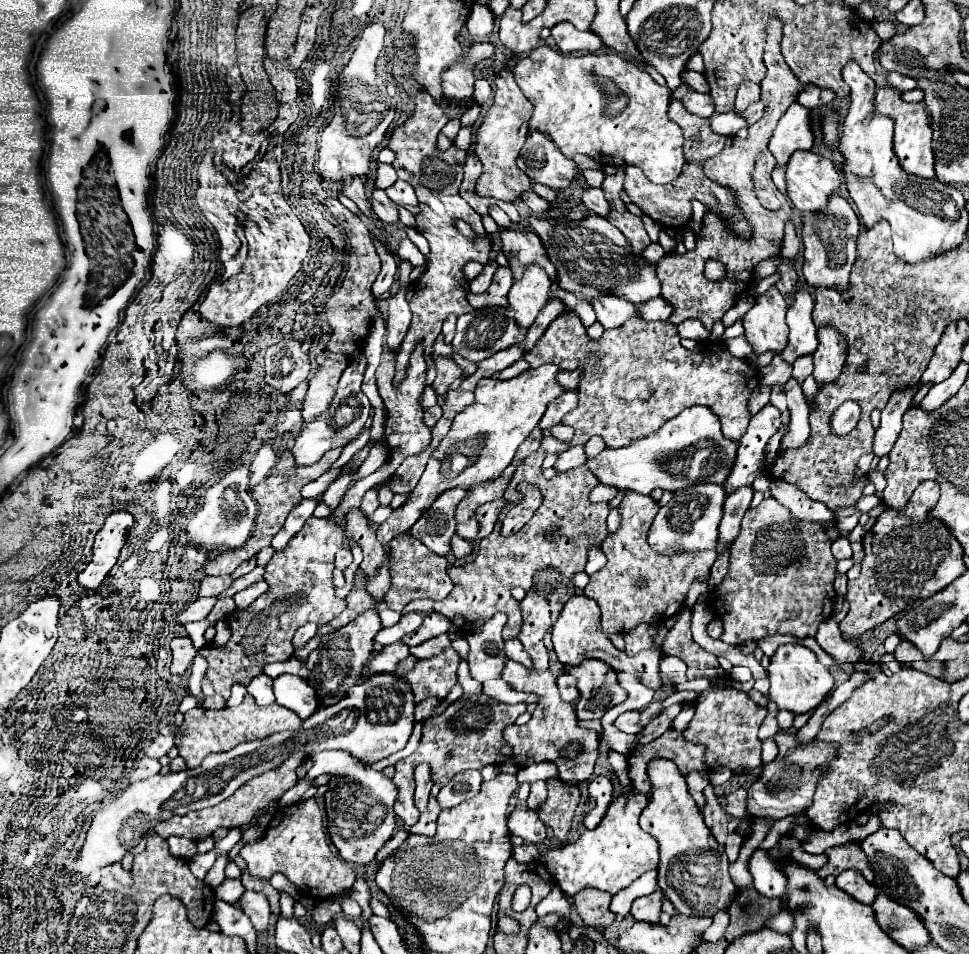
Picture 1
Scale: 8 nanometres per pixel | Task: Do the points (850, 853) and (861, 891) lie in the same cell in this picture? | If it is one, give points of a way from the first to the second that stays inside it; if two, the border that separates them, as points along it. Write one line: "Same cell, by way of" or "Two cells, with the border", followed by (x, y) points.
Two cells, with the border (836, 877), (845, 870), (853, 869), (858, 870), (869, 882), (874, 883)

